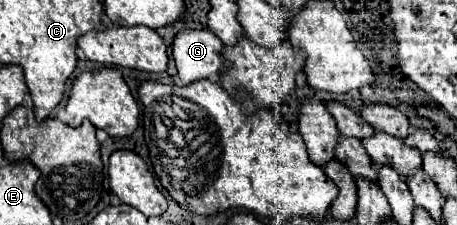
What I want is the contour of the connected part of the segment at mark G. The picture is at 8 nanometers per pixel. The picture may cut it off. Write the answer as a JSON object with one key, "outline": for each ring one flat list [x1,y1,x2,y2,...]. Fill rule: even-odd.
{"outline":[[209,28,177,32,173,40,173,58,181,82,189,84,219,74,225,66,219,56,221,46,223,42]]}

